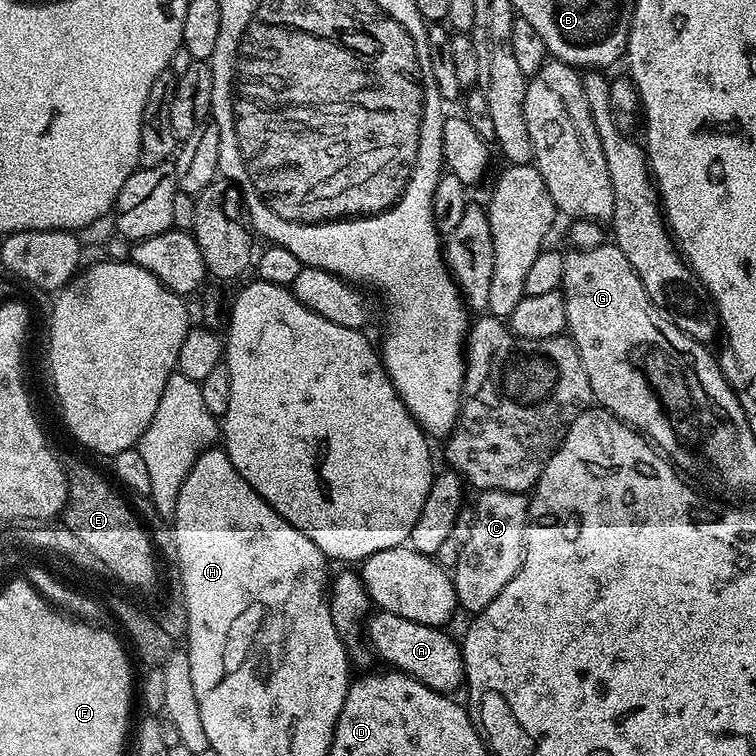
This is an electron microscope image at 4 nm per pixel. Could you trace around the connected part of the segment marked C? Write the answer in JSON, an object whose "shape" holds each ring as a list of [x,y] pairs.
{"shape":[[[483,490],[474,503],[474,526],[470,538],[459,545],[460,557],[456,560],[456,569],[450,575],[456,591],[456,602],[468,614],[486,610],[498,594],[502,594],[506,582],[518,574],[524,557],[524,535],[528,525],[529,497],[522,492],[510,490]]]}

